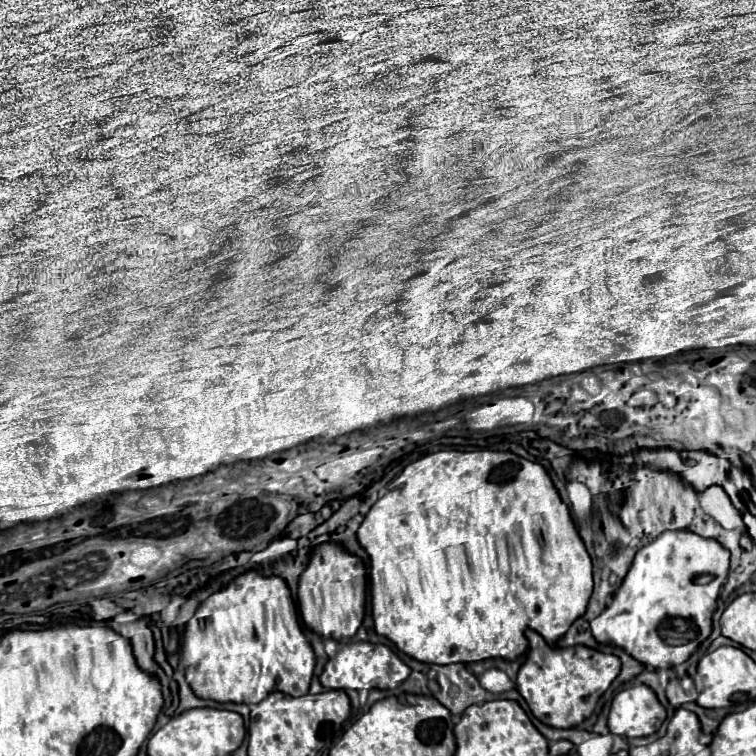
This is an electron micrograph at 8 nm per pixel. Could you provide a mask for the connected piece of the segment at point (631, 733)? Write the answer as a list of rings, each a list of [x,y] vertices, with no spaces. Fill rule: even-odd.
[[[639,684],[621,690],[613,698],[609,712],[609,730],[611,734],[627,738],[649,736],[659,730],[665,716],[665,708],[657,700],[655,692],[649,686]]]

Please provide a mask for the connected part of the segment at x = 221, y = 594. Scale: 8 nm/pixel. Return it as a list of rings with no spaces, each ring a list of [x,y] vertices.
[[[249,570],[201,602],[185,626],[181,664],[199,698],[257,704],[275,690],[289,696],[307,694],[315,652],[301,630],[287,582]]]

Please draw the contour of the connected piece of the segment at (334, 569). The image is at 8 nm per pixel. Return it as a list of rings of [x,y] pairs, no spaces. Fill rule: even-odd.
[[[335,542],[321,544],[313,552],[305,572],[299,578],[297,598],[299,598],[299,610],[303,622],[313,632],[317,632],[323,640],[333,638],[341,642],[355,636],[365,616],[366,588],[367,570],[359,556],[349,554],[341,544]],[[301,582],[303,582],[303,590],[301,590]]]

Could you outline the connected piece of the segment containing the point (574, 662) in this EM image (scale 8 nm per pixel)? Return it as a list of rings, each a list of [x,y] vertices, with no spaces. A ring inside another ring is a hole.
[[[535,630],[525,632],[529,640],[527,660],[517,672],[517,690],[525,698],[533,716],[553,728],[579,726],[597,706],[601,694],[611,686],[621,670],[621,660],[615,654],[605,654],[587,646],[551,648]]]

